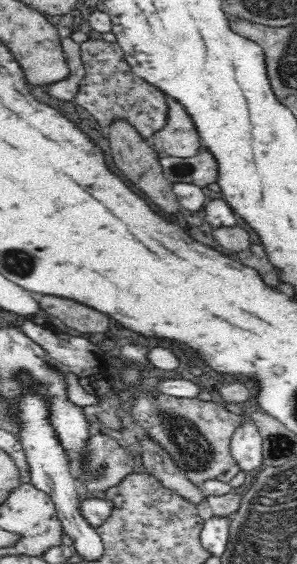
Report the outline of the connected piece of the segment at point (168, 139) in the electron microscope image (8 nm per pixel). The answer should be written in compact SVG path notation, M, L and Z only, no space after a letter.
M170 101L170 117L168 117L166 129L156 133L146 143L156 153L166 153L170 157L180 157L180 159L196 157L202 151L202 143L196 135L196 129L190 117L176 101Z

